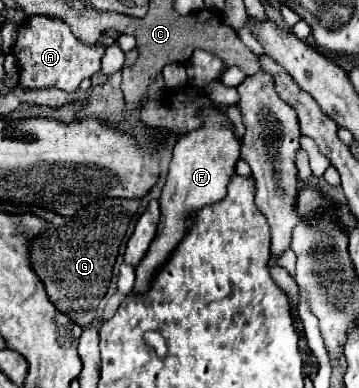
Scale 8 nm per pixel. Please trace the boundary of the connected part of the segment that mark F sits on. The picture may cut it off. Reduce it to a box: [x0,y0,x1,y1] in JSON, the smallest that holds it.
[132,110,242,294]

